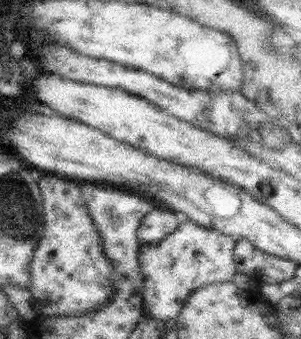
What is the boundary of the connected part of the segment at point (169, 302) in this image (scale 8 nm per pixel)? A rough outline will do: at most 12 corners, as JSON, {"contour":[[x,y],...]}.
{"contour":[[187,219],[143,244],[142,314],[176,319],[232,281],[237,238]]}

